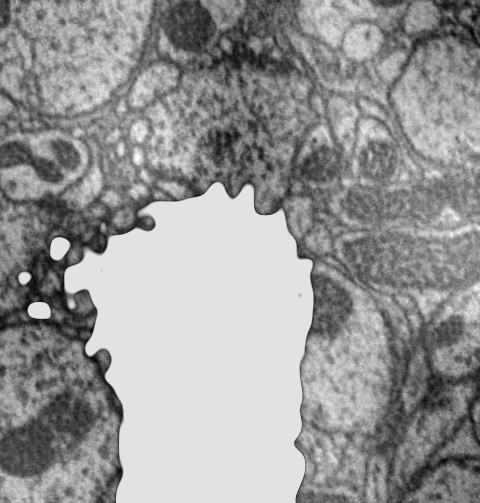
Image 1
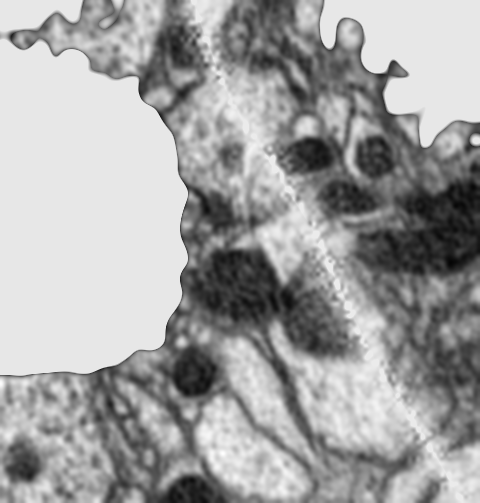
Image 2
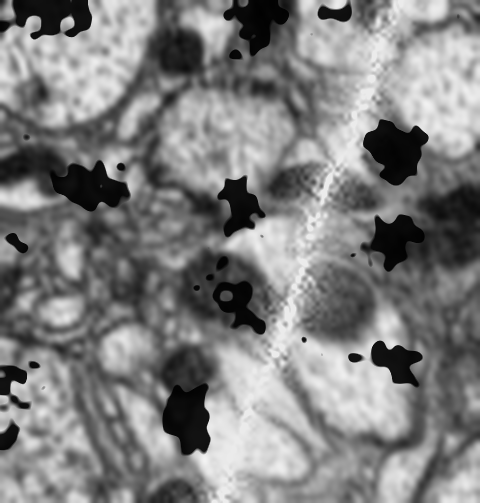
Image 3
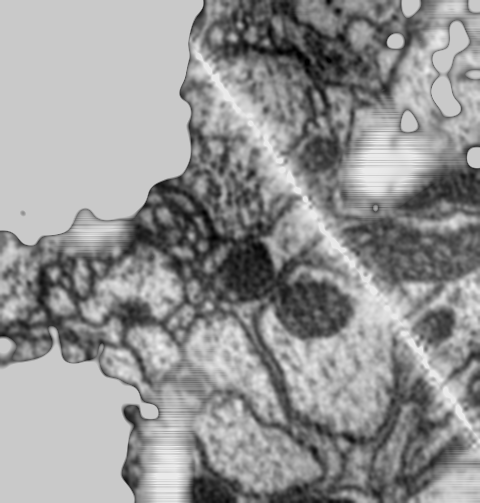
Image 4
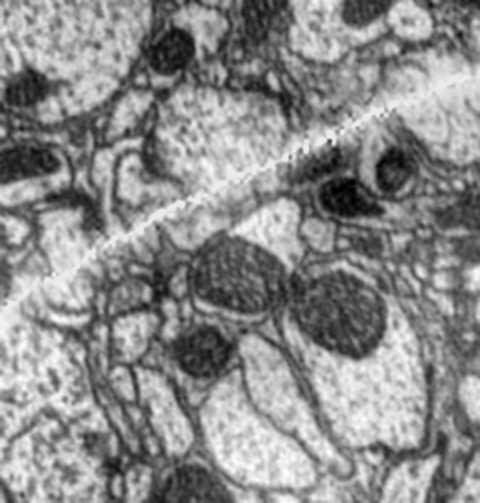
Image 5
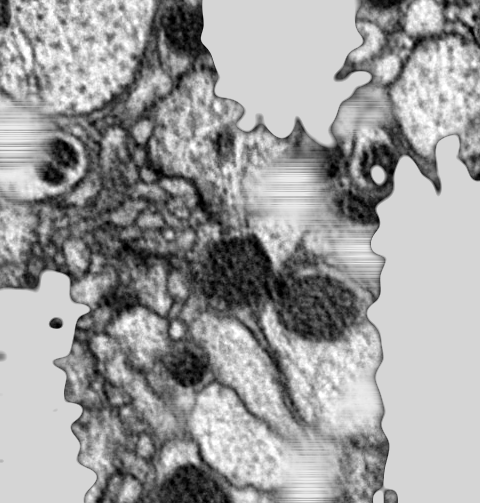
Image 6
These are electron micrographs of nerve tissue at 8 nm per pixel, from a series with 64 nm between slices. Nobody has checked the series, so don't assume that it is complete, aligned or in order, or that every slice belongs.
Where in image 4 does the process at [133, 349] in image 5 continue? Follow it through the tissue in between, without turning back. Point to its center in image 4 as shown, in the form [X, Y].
[160, 353]

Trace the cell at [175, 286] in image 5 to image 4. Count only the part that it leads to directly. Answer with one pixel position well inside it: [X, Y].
[195, 293]

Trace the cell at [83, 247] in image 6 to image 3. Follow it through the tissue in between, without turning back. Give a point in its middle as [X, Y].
[69, 254]

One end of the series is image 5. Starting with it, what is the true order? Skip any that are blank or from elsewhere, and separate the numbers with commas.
5, 3, 2, 6, 1, 4

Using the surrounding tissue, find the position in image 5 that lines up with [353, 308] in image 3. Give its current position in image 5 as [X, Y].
[361, 315]

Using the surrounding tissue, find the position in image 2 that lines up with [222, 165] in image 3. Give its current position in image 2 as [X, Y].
[234, 163]

